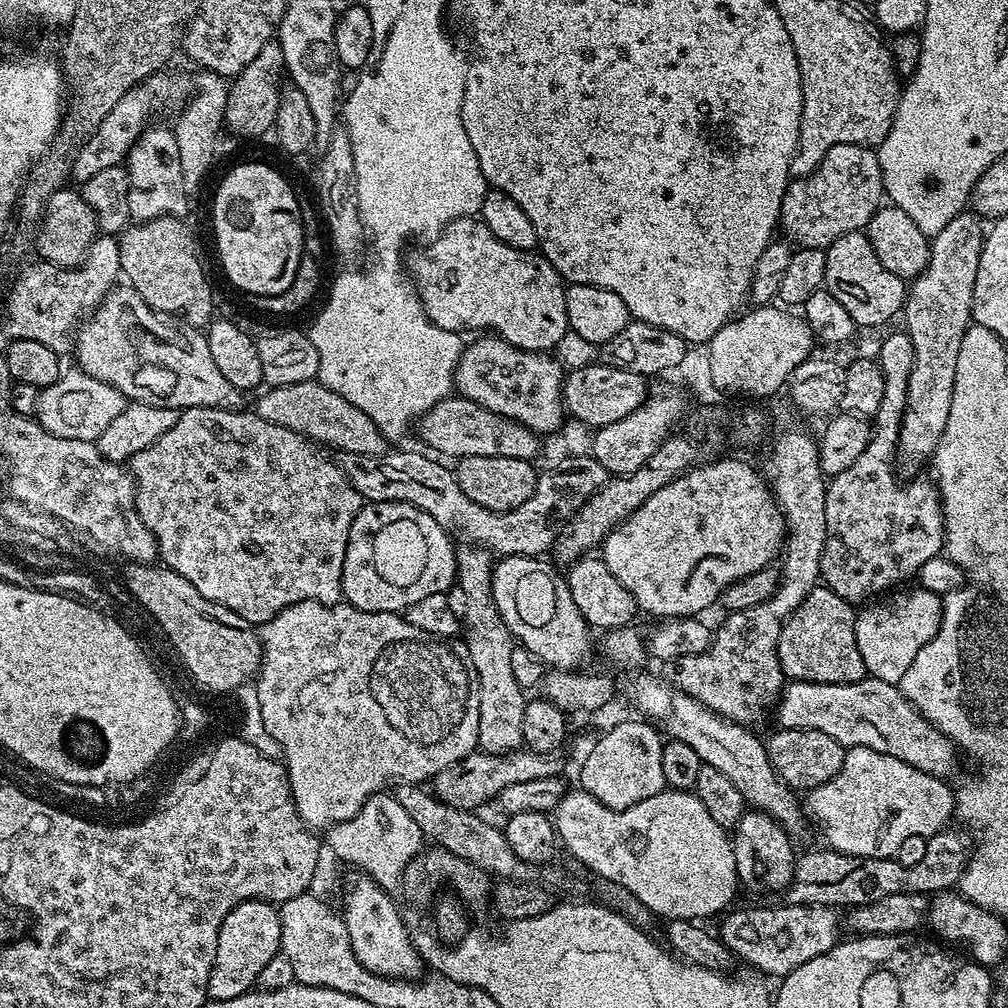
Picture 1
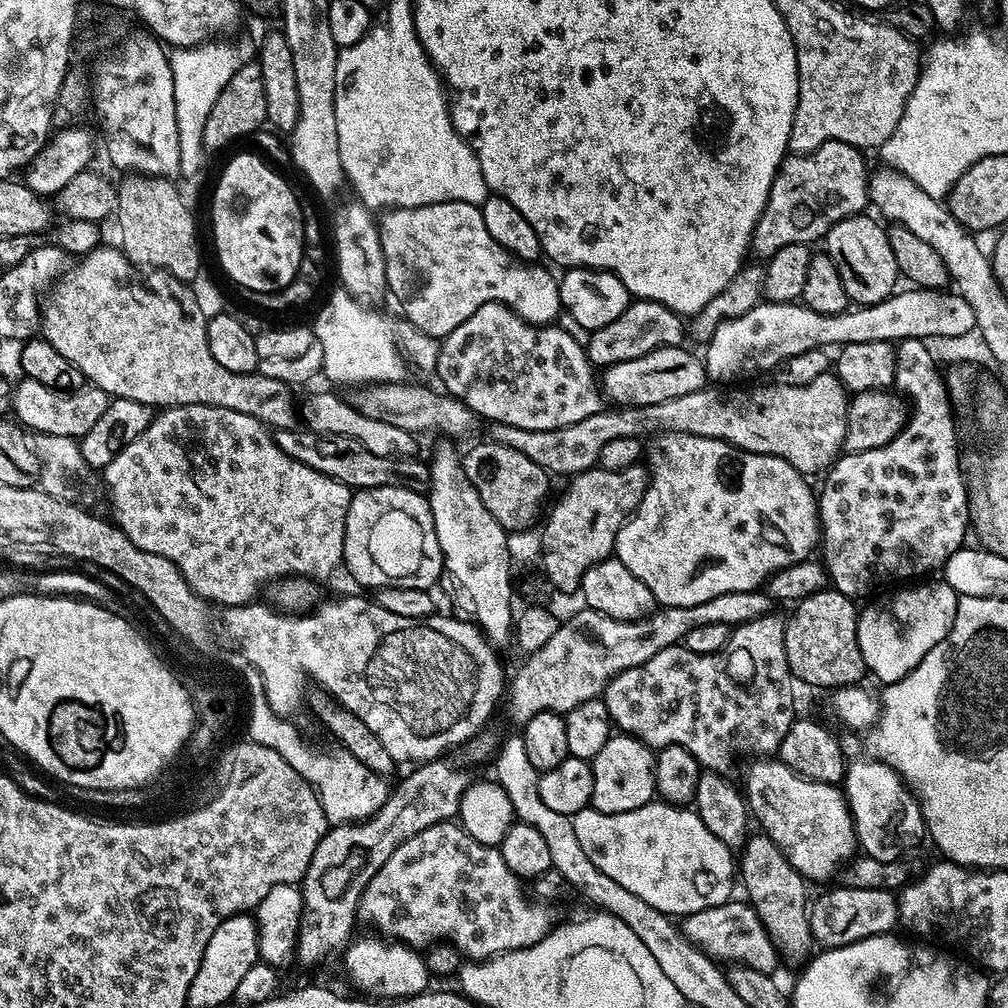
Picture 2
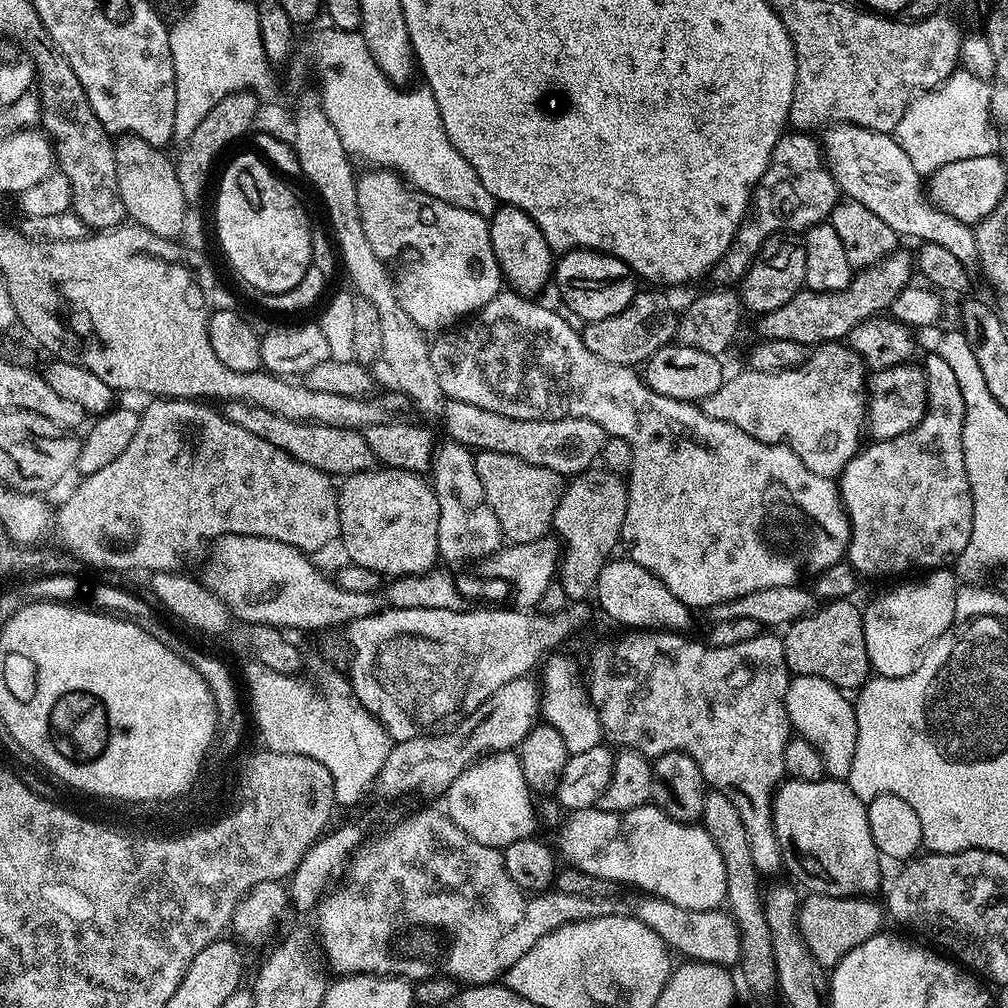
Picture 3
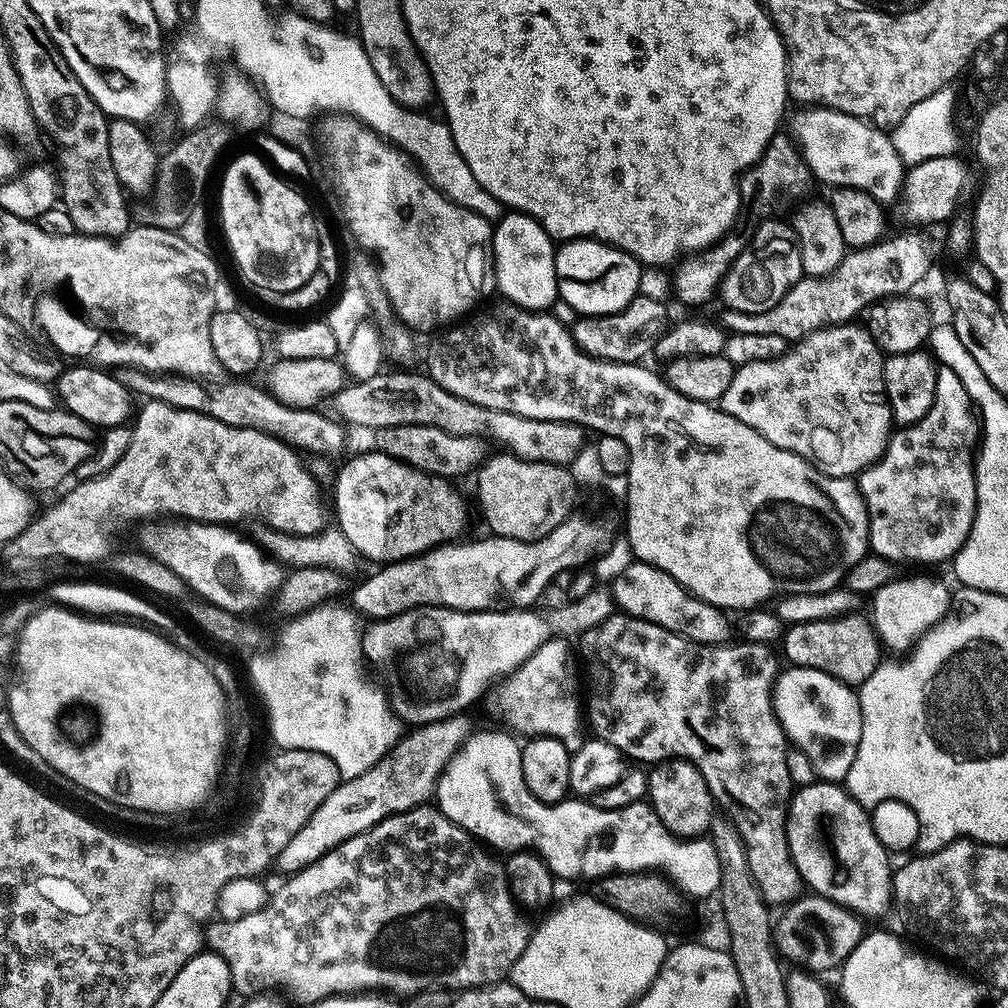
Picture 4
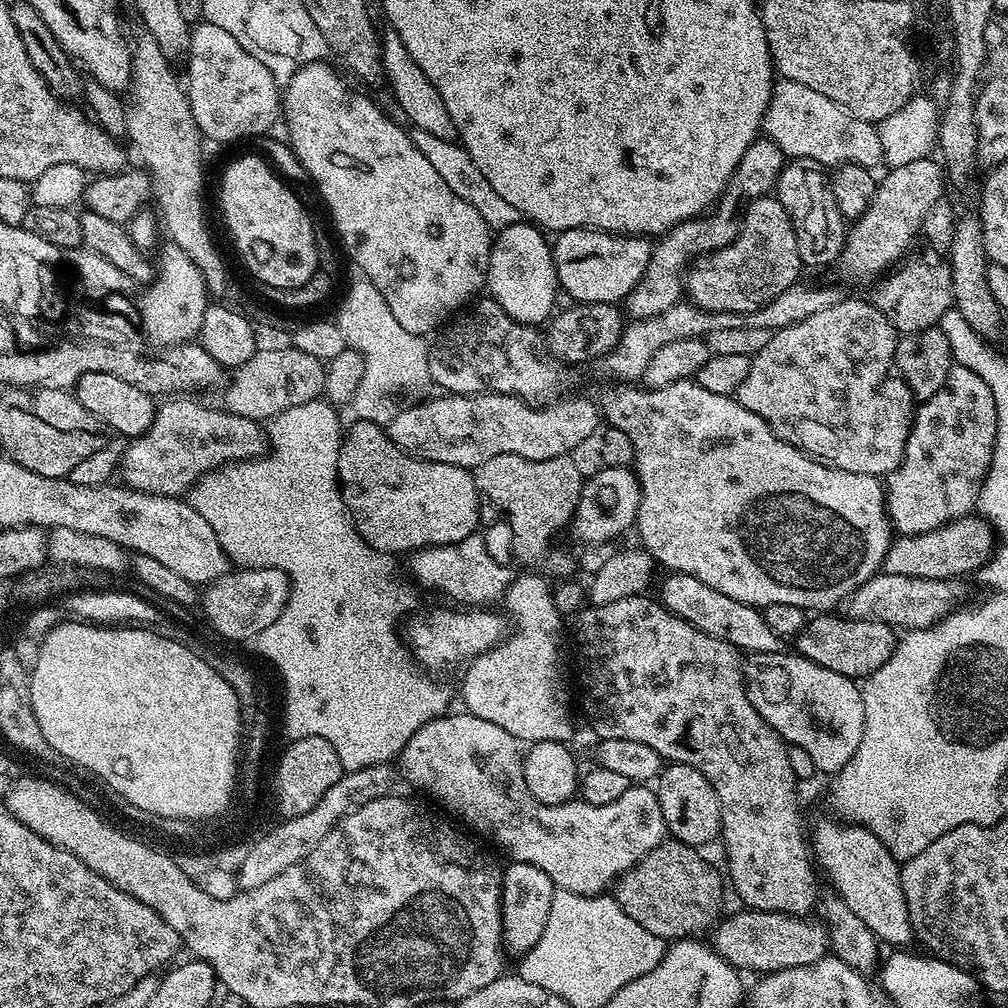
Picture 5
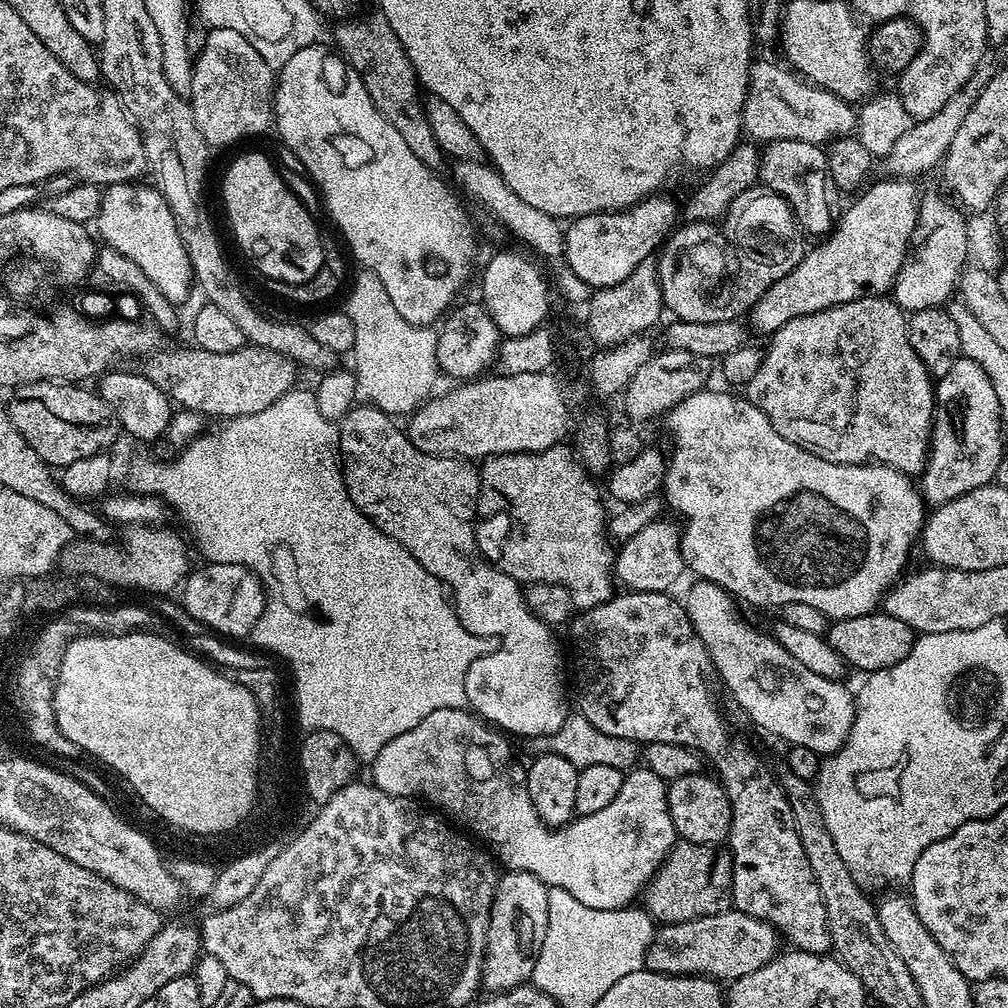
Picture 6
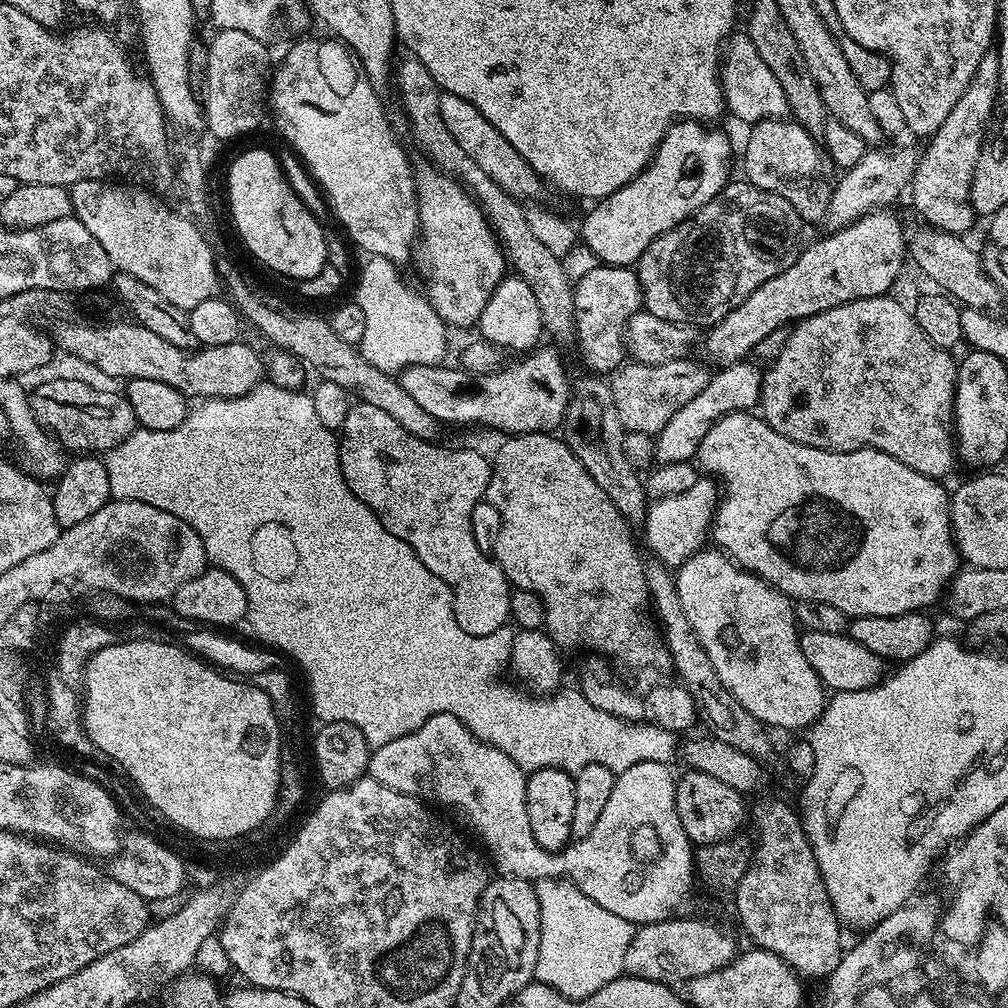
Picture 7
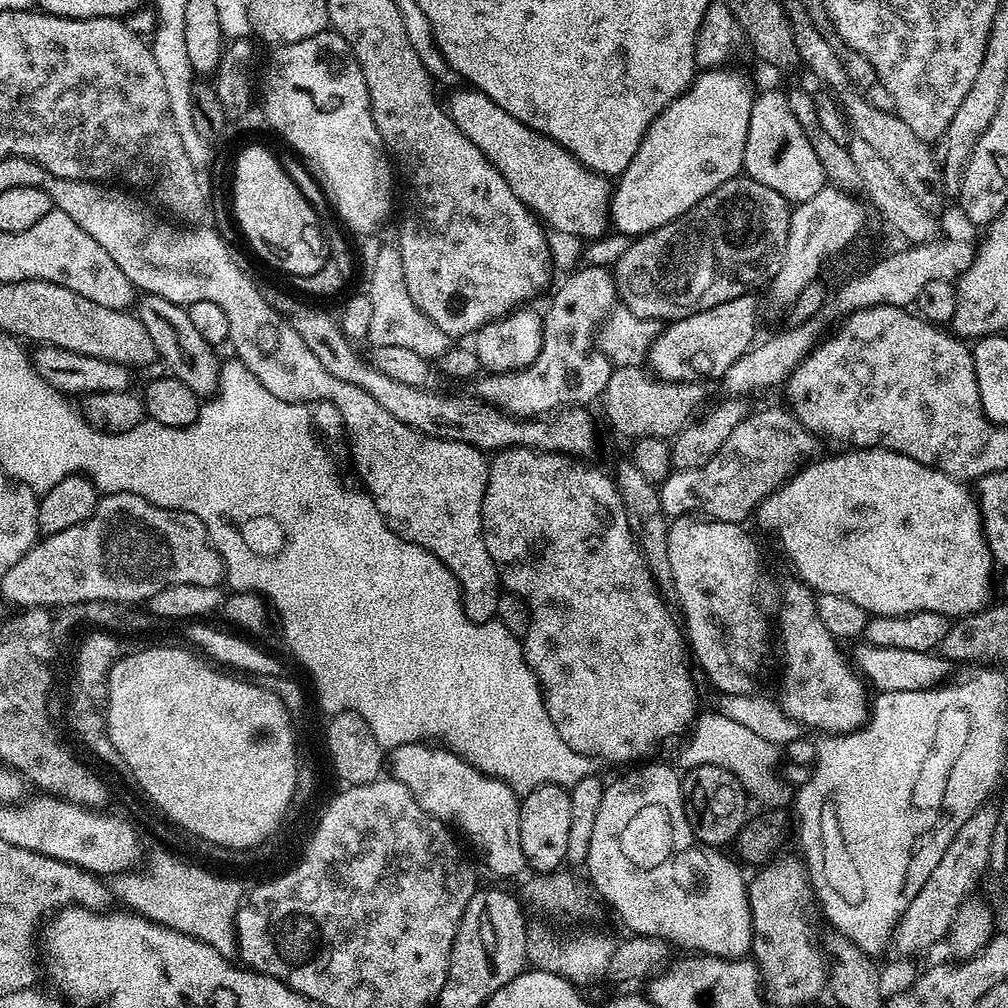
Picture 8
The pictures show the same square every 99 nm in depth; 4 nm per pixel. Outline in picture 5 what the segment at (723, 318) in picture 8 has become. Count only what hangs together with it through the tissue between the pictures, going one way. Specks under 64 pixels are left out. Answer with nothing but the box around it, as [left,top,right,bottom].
[838,160,946,281]

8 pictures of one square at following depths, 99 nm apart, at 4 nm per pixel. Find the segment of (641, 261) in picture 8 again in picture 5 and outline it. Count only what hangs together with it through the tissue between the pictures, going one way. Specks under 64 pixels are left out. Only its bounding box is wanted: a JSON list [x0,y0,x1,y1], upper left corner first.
[686,194,801,312]

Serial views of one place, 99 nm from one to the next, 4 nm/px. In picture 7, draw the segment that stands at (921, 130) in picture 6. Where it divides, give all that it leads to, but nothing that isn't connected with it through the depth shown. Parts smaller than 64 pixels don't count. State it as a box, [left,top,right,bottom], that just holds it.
[826,148,918,230]

